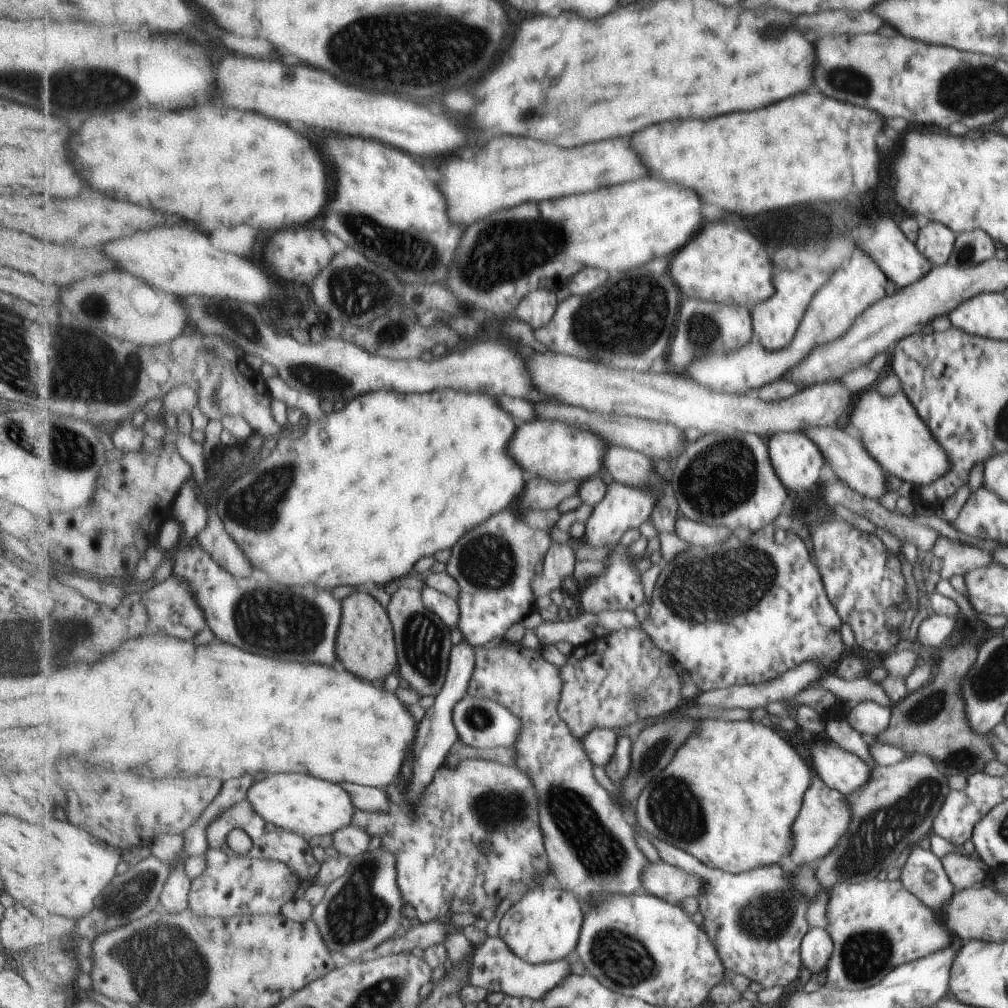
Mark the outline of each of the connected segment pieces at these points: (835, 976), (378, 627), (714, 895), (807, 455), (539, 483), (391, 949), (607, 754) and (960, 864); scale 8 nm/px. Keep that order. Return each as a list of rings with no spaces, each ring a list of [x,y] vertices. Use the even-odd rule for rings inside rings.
[[[875,878],[863,883],[835,883],[828,890],[828,899],[824,910],[827,926],[826,933],[832,942],[831,956],[824,966],[825,987],[837,990],[861,990],[877,984],[889,971],[928,954],[948,947],[949,931],[943,928],[929,907],[921,904],[916,896],[900,883],[895,881],[877,881]]]
[[[361,590],[353,592],[347,600],[343,600],[343,622],[338,627],[339,660],[349,672],[369,682],[387,678],[391,672],[395,672],[398,664],[398,648],[393,624],[389,620],[388,609],[383,606],[367,592],[361,592]]]
[[[650,836],[651,843],[659,852],[661,860],[683,869],[692,875],[700,876],[704,881],[704,893],[697,898],[699,912],[704,917],[703,928],[716,948],[717,956],[725,970],[731,974],[743,974],[750,981],[758,982],[763,989],[772,986],[785,988],[793,984],[799,974],[799,940],[808,932],[805,922],[805,897],[794,887],[792,874],[781,869],[777,863],[757,867],[740,873],[726,873],[718,868],[711,868],[687,851],[661,838]]]
[[[800,432],[776,433],[767,439],[769,460],[781,484],[795,495],[811,489],[823,466],[823,457],[816,444]]]
[[[533,473],[524,474],[526,485],[521,495],[521,510],[551,510],[557,508],[565,498],[578,494],[580,481],[552,483]]]
[[[441,922],[414,923],[413,927],[408,929],[405,935],[395,935],[389,940],[378,944],[371,957],[386,957],[399,953],[409,953],[410,950],[415,950],[415,948],[421,948],[424,951],[430,946],[442,943],[453,929],[462,930],[462,928],[454,928]]]
[[[596,728],[581,739],[593,765],[603,767],[611,760],[617,746],[618,736],[613,729]]]
[[[949,851],[939,860],[955,891],[973,885],[987,884],[990,873],[989,866],[977,856],[968,857],[959,851]]]

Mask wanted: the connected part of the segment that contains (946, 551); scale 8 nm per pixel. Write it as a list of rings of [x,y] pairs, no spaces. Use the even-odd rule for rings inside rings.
[[[937,537],[930,550],[934,559],[933,567],[937,568],[940,578],[944,579],[949,579],[954,574],[962,576],[972,568],[986,567],[993,562],[991,551],[962,544],[947,537]]]

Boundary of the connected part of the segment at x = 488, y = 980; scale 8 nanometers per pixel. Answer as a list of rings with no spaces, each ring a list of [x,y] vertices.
[[[499,936],[487,937],[486,941],[477,948],[472,958],[474,964],[470,982],[477,988],[491,992],[502,992],[505,996],[527,997],[541,1000],[552,988],[558,987],[569,975],[569,968],[576,956],[552,963],[534,965],[519,958],[509,945]]]

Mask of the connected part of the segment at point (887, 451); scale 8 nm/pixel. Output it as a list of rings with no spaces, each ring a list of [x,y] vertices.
[[[878,390],[861,391],[857,394],[855,406],[853,406],[851,414],[849,414],[849,424],[853,428],[857,428],[860,443],[869,452],[869,456],[873,456],[873,460],[877,460],[877,464],[881,464],[881,468],[885,468],[884,472],[886,474],[901,478],[903,482],[910,482],[914,487],[922,487],[931,484],[933,480],[937,480],[939,476],[943,476],[947,472],[947,460],[945,460],[943,450],[935,444],[935,440],[927,432],[925,424],[917,418],[915,410],[907,402],[903,392],[893,392],[891,396],[881,396]]]

